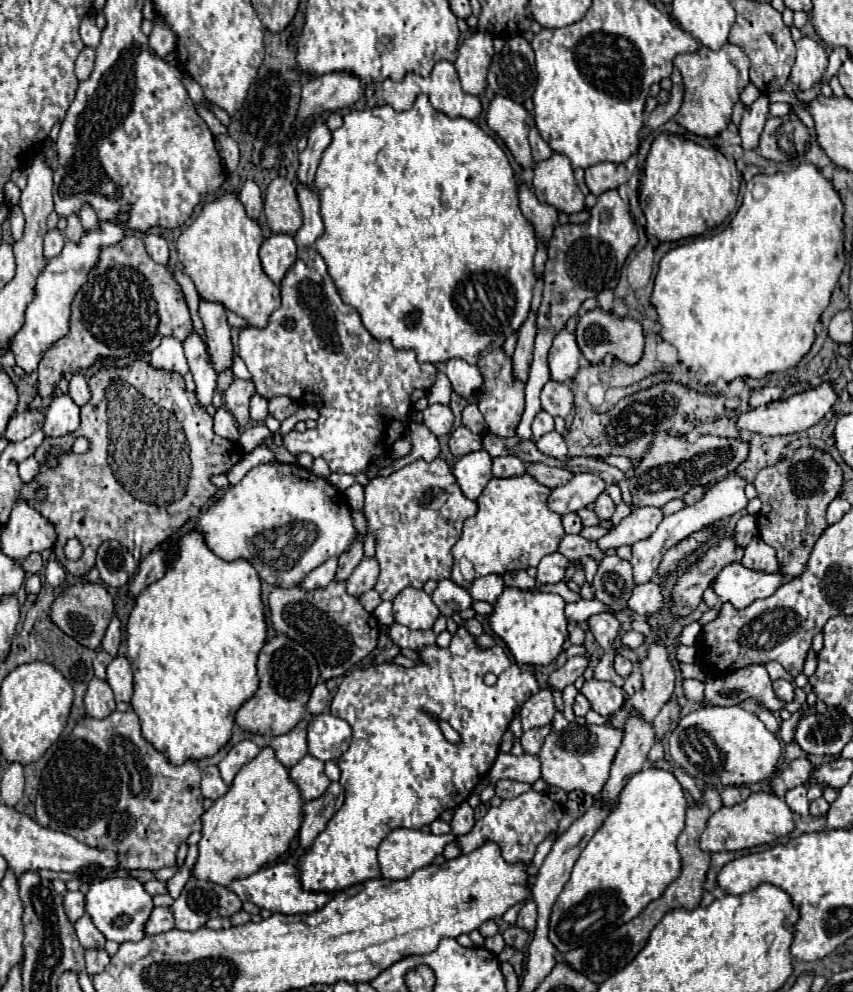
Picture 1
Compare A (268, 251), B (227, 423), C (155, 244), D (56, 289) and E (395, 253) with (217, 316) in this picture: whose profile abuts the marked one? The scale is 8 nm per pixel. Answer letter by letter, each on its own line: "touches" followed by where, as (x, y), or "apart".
A: apart
B: apart
C: apart
D: apart
E: apart

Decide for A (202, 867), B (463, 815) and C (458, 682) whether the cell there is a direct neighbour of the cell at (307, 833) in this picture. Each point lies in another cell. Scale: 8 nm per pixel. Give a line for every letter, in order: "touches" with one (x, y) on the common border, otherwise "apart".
A: touches (301, 818)
B: apart
C: touches (332, 816)

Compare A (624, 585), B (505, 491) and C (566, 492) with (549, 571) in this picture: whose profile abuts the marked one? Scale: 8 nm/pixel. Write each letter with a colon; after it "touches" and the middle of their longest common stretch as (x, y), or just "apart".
A: apart
B: touches (544, 556)
C: apart

